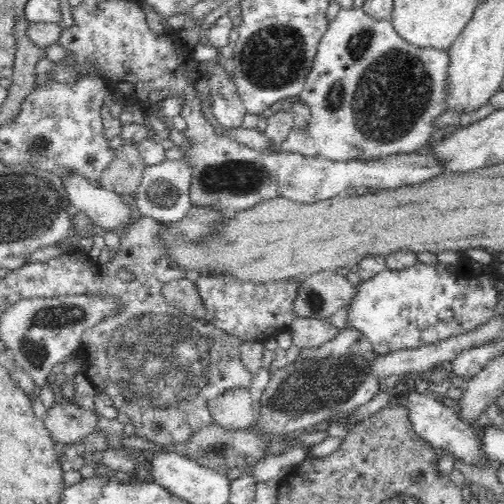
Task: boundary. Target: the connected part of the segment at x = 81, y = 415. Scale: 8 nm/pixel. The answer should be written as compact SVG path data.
M57 397L43 419L45 427L60 447L78 443L90 436L97 429L96 422L97 417L92 410L77 403L64 402L61 397Z

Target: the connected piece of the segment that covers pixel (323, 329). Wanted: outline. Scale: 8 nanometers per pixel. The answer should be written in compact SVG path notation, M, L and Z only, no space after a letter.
M300 317L288 328L292 332L293 344L298 348L318 348L340 334L340 328L325 318Z

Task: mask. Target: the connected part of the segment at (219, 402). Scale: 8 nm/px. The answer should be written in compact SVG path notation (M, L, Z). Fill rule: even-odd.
M234 388L209 402L213 422L224 429L252 428L256 423L255 409L249 388Z

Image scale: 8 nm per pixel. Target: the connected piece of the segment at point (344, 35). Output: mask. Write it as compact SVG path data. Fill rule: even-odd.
M340 9L318 46L307 87L296 98L310 108L308 126L302 130L293 129L278 148L282 153L294 153L312 160L330 160L332 163L414 155L432 144L440 128L436 120L449 111L450 68L448 50L410 43L396 31L392 18L378 20L362 9Z

